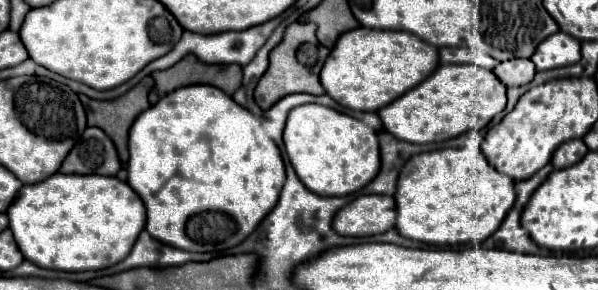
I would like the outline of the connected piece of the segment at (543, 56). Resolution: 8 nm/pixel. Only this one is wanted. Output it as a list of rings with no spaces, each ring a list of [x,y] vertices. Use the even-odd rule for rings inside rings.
[[[564,32],[548,36],[534,52],[532,62],[536,70],[552,70],[560,66],[570,66],[580,60],[580,40]]]

